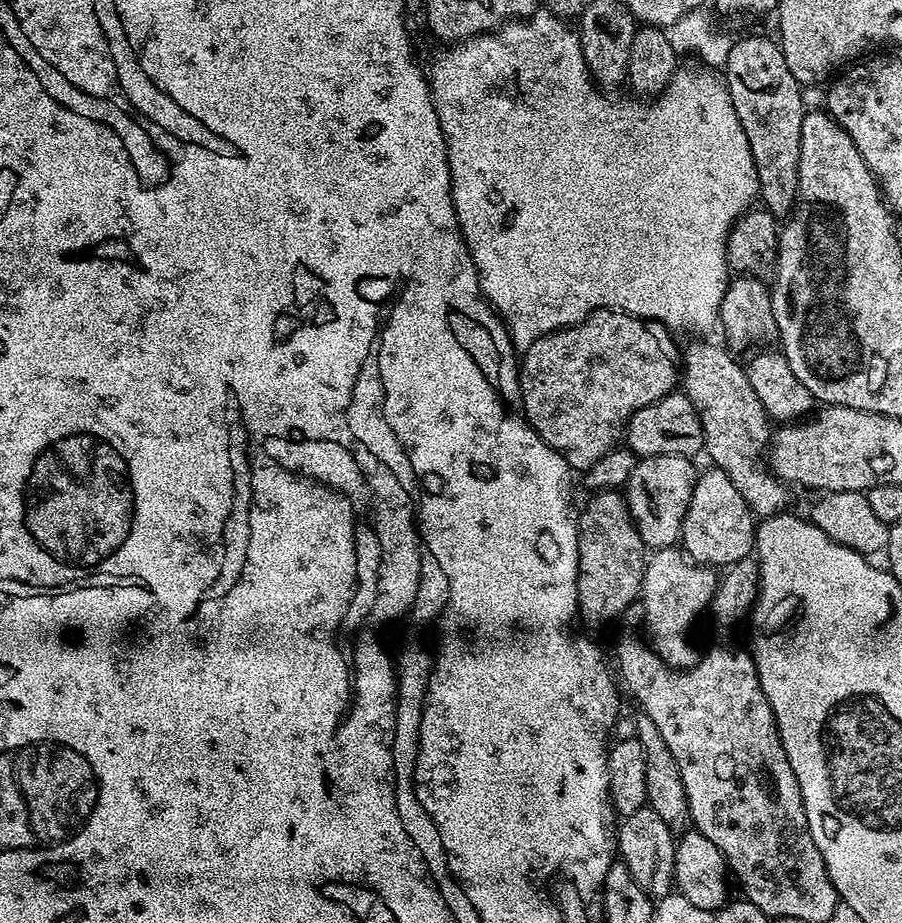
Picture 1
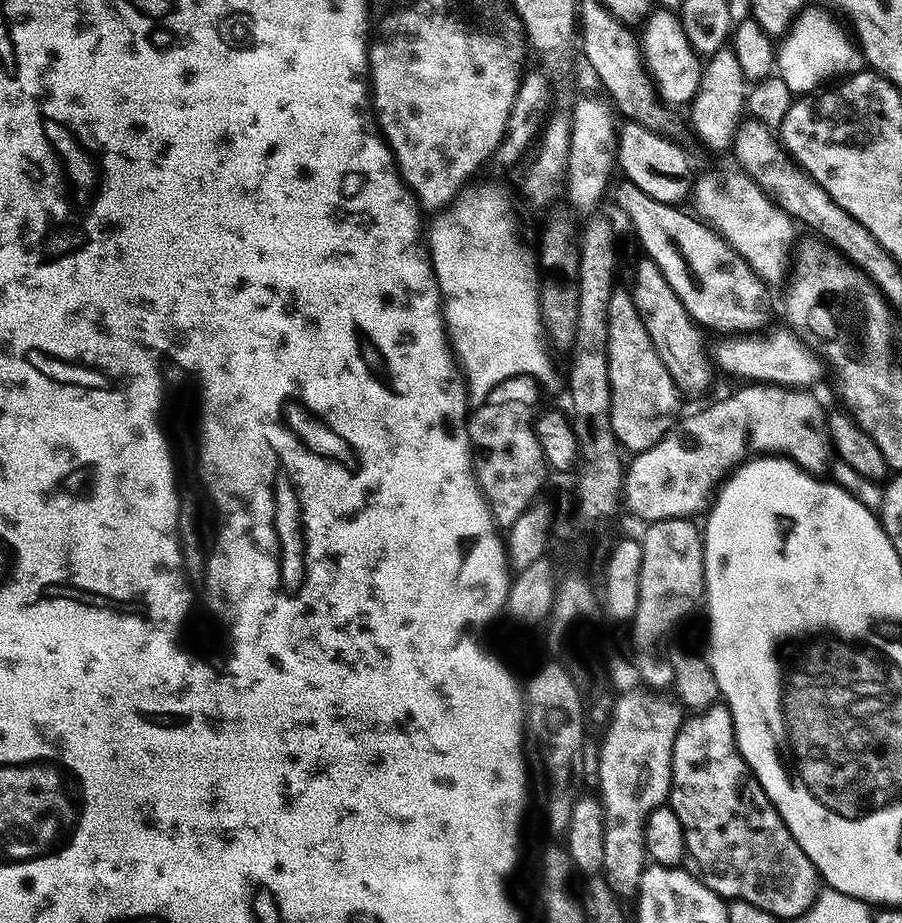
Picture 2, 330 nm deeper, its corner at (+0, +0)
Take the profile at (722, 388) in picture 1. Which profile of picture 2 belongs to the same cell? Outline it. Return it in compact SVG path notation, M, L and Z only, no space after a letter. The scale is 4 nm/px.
M651 258L643 259L637 262L636 273L633 274L630 285L634 306L638 306L642 322L681 393L700 392L711 382L712 372L714 373L706 344L704 348L701 325L693 320L686 306L682 306L678 294L674 292L658 265Z

